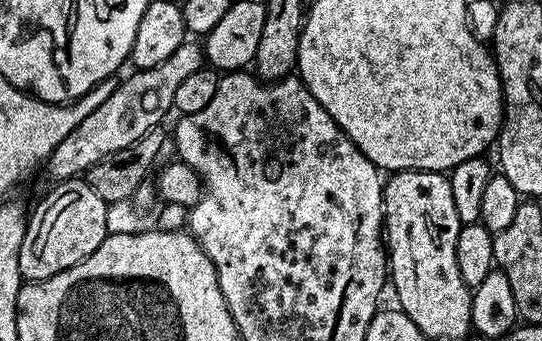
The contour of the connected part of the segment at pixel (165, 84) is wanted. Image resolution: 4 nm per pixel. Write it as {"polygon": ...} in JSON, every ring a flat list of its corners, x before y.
{"polygon":[[186,42,167,58,167,62,159,62,159,66,130,71,130,76,118,83,115,94,103,102,89,117,83,118,59,146,55,146,53,153,45,161,44,171,49,171,50,181,60,182,71,180,88,173,91,166,95,166,104,156,115,154,131,142,143,138,147,130,158,127,168,112,174,111,175,90,179,90,179,82,184,82,195,70,203,67,203,48,200,43]]}

